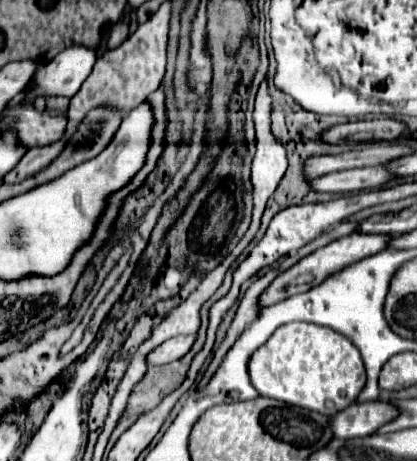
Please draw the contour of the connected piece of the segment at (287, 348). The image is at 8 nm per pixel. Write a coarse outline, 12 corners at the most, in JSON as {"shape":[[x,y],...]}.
{"shape":[[279,326],[251,354],[265,398],[333,416],[367,376],[343,334]]}

